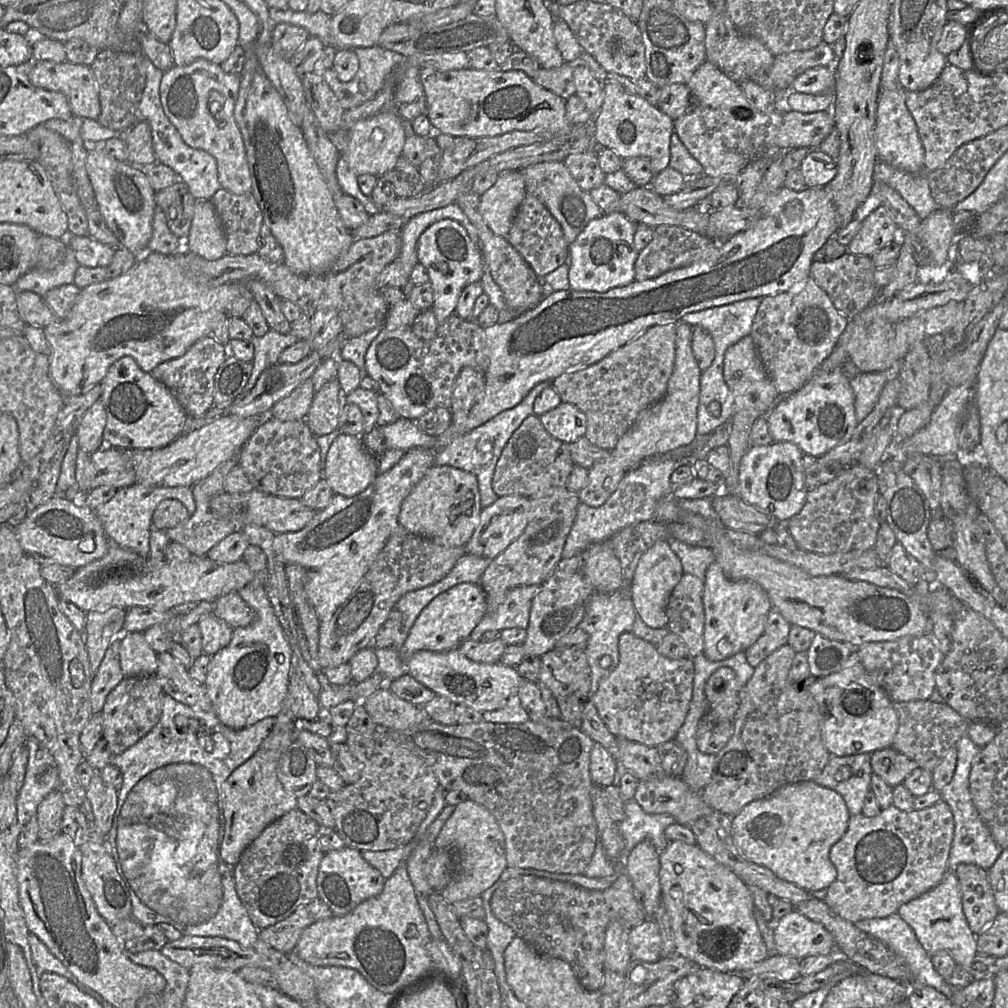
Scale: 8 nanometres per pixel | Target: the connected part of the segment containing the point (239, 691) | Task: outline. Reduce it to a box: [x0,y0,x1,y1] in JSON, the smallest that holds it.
[204,572,291,730]

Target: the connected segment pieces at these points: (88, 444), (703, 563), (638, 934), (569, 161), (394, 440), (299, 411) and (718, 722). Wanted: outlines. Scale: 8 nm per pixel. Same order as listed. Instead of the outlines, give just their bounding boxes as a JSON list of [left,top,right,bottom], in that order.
[[76,401,107,454],[666,537,715,581],[629,919,661,963],[564,151,606,192],[378,418,437,452],[269,379,313,421],[696,712,734,754]]

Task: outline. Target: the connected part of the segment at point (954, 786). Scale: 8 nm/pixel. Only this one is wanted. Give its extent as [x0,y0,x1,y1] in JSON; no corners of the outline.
[940,734,1002,870]

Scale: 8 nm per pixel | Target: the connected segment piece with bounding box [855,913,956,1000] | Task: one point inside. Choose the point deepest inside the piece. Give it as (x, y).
(892, 930)

